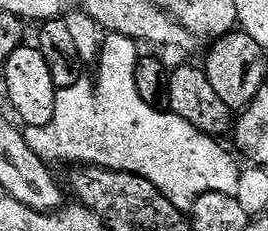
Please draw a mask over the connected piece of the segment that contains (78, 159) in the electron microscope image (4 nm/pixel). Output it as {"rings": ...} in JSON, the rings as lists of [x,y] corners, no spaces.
{"rings":[[[118,33],[108,34],[104,38],[95,69],[97,86],[93,89],[89,79],[82,79],[75,83],[75,87],[60,90],[55,103],[55,115],[51,121],[44,127],[24,128],[23,135],[27,145],[49,165],[69,162],[70,165],[117,169],[121,173],[139,175],[155,183],[164,197],[171,199],[173,205],[184,213],[192,210],[194,203],[203,194],[236,194],[242,166],[237,165],[238,158],[232,152],[229,154],[218,138],[200,133],[195,127],[191,127],[191,123],[187,123],[187,119],[179,119],[179,115],[143,103],[132,73],[141,58],[141,51],[138,49],[138,42],[131,38]]]}

